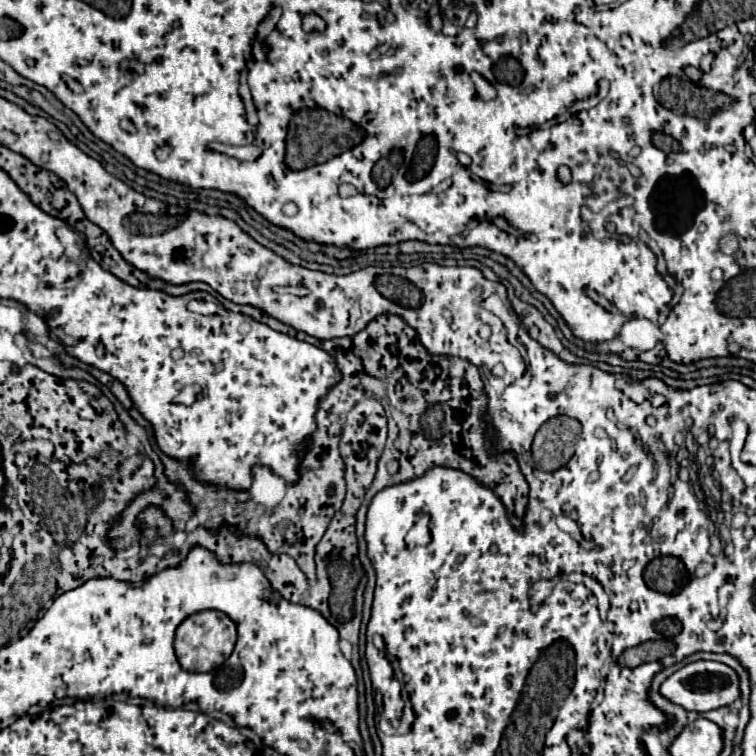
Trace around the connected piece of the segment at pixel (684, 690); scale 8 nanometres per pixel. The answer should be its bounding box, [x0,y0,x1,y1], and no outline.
[659,662,739,712]

